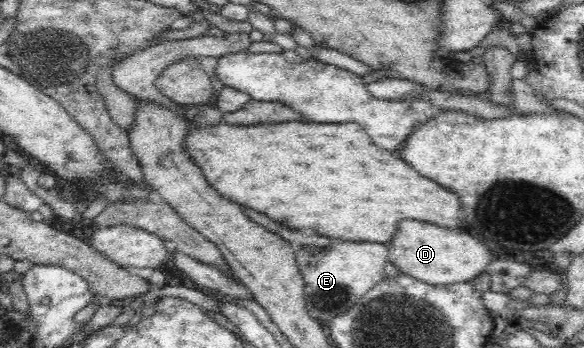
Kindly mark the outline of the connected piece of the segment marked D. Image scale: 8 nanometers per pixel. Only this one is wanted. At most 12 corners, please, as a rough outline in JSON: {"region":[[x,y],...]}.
{"region":[[419,220],[399,224],[388,261],[433,285],[485,272],[487,246]]}

